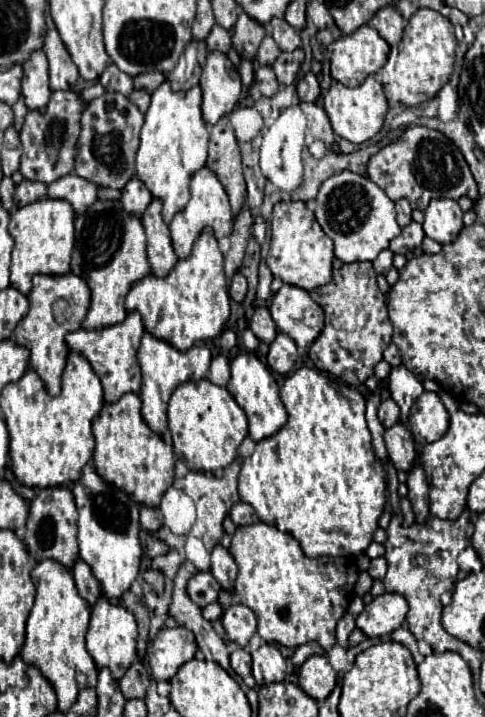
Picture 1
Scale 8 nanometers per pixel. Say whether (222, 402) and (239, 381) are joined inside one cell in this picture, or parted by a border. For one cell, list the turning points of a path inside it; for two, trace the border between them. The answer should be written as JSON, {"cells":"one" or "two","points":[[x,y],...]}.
{"cells":"two","points":[[226,387],[240,405],[240,408],[246,413],[249,436]]}

